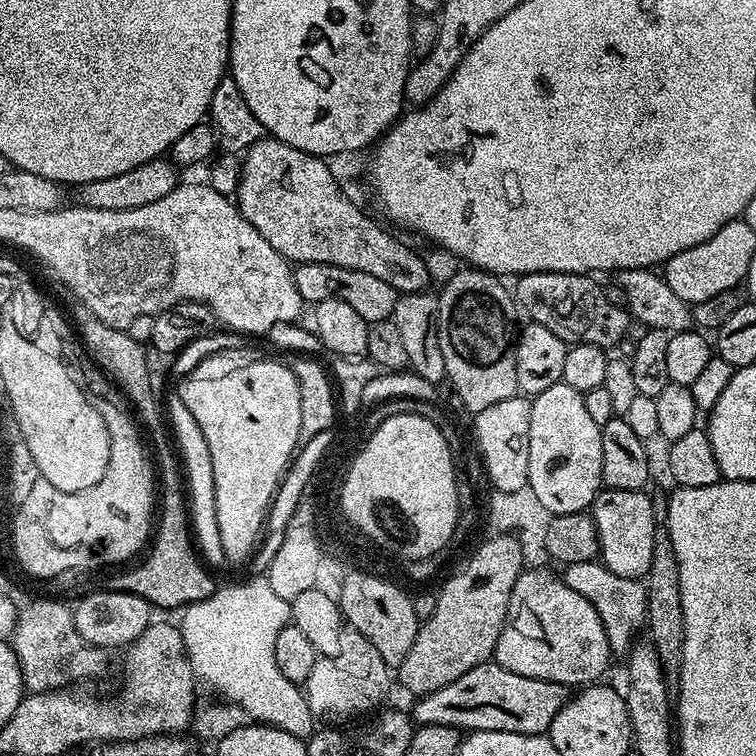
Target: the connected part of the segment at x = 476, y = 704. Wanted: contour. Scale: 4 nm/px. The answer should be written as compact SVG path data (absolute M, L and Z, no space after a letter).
M489 662L466 670L462 678L419 697L410 708L410 716L417 725L450 726L472 732L509 732L543 736L548 731L554 714L562 710L570 695L567 684L546 682L542 678L526 678L506 670L501 664Z

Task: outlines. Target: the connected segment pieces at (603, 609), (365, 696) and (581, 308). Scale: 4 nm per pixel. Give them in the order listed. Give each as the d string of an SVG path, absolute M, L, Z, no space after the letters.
M599 559L590 562L574 562L563 569L562 579L570 590L582 594L598 610L602 618L602 626L606 630L608 647L613 653L627 653L637 639L636 627L645 623L647 610L647 590L640 580L622 578L622 574L614 574Z
M346 628L339 636L334 655L317 657L314 669L305 680L304 693L313 717L346 722L361 717L358 715L364 712L371 713L380 706L388 690L390 672L390 666L371 642L356 629Z
M527 272L525 276L519 277L514 284L514 299L519 311L528 315L527 319L534 324L546 326L546 330L558 334L564 343L593 344L605 350L612 350L612 347L623 338L628 332L630 325L630 313L625 308L614 306L607 298L605 285L600 285L595 275L583 272Z

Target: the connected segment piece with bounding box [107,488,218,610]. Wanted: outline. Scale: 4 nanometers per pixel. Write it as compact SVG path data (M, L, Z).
M168 488L164 492L163 489L162 503L158 508L158 523L155 525L147 552L148 557L137 568L110 577L107 587L113 592L129 592L138 598L146 598L146 602L156 610L183 610L189 604L210 598L216 591L217 581L212 581L212 572L198 555L198 548L190 531L189 509L186 507L183 491L175 492L174 489Z

